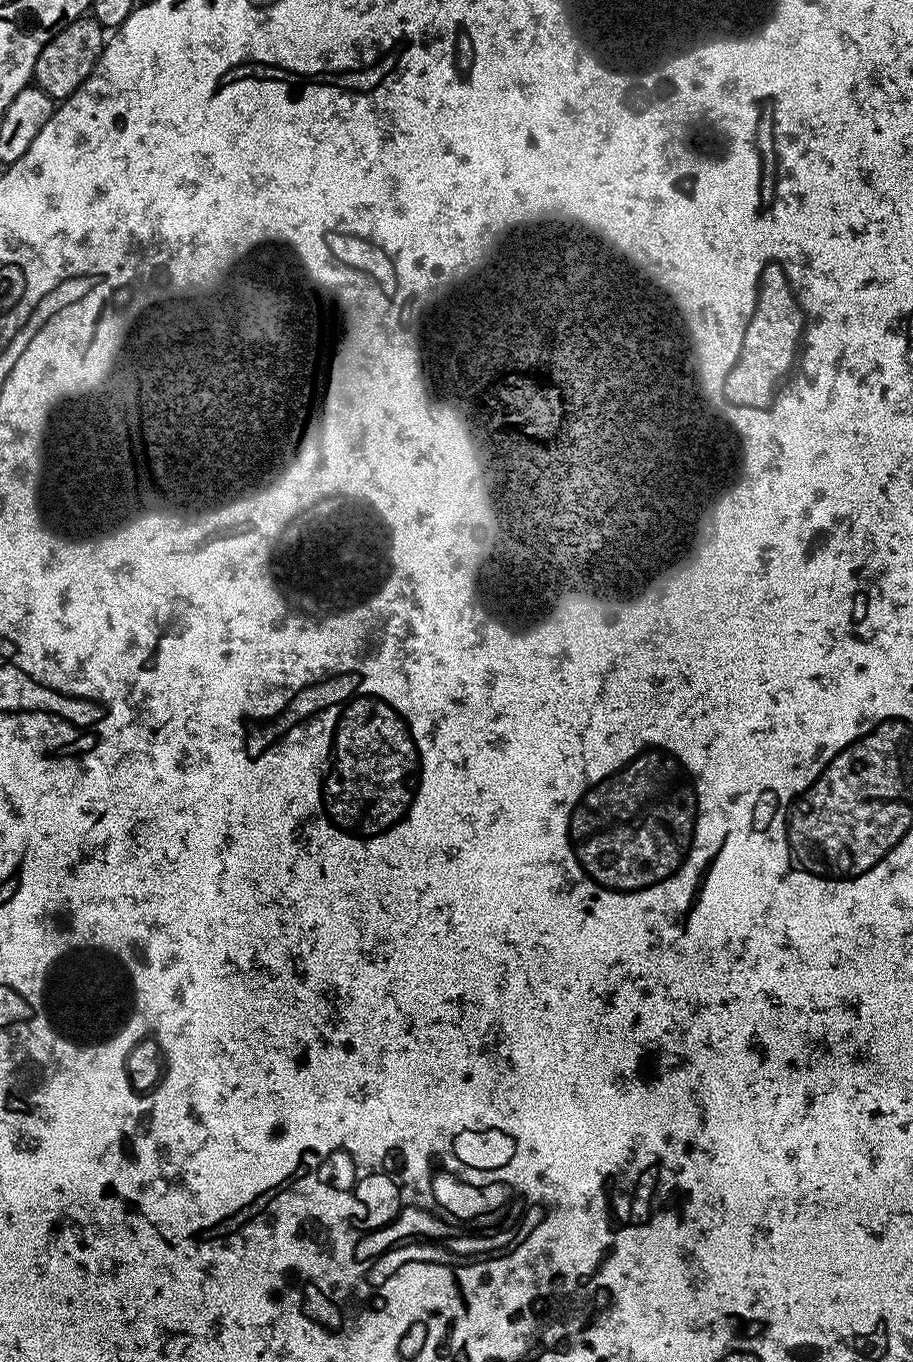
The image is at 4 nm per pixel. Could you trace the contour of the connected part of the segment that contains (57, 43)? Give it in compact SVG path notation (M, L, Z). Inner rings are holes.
M85 14L74 22L70 22L65 28L61 28L58 34L54 34L50 38L50 42L46 42L42 54L38 54L38 62L34 62L34 70L32 71L35 87L41 88L54 102L69 100L74 94L74 90L78 90L78 86L82 86L82 82L86 82L86 78L94 70L98 58L104 52L105 43L106 30L96 21L95 16Z

